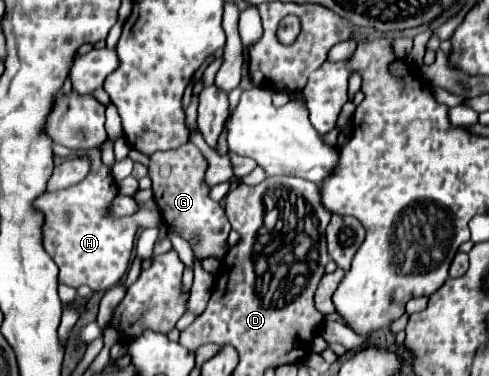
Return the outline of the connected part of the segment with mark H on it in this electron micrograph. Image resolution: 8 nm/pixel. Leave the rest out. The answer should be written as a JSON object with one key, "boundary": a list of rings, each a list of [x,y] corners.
{"boundary":[[[101,165],[99,171],[89,173],[81,183],[55,193],[45,191],[33,201],[35,209],[45,217],[41,239],[45,251],[59,267],[59,283],[73,289],[89,285],[93,291],[115,287],[129,269],[137,229],[159,225],[157,209],[143,209],[133,217],[115,217],[111,213],[111,201],[118,192],[111,167]]]}

